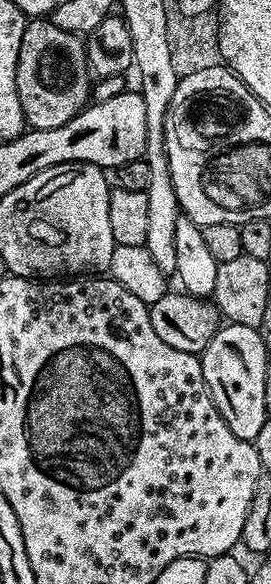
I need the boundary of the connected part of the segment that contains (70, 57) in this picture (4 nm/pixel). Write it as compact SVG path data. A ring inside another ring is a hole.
M50 19L28 20L25 35L21 35L21 51L17 59L17 95L23 104L28 126L32 129L55 128L69 123L88 104L92 84L84 38L77 33L61 31L61 27L57 27Z

